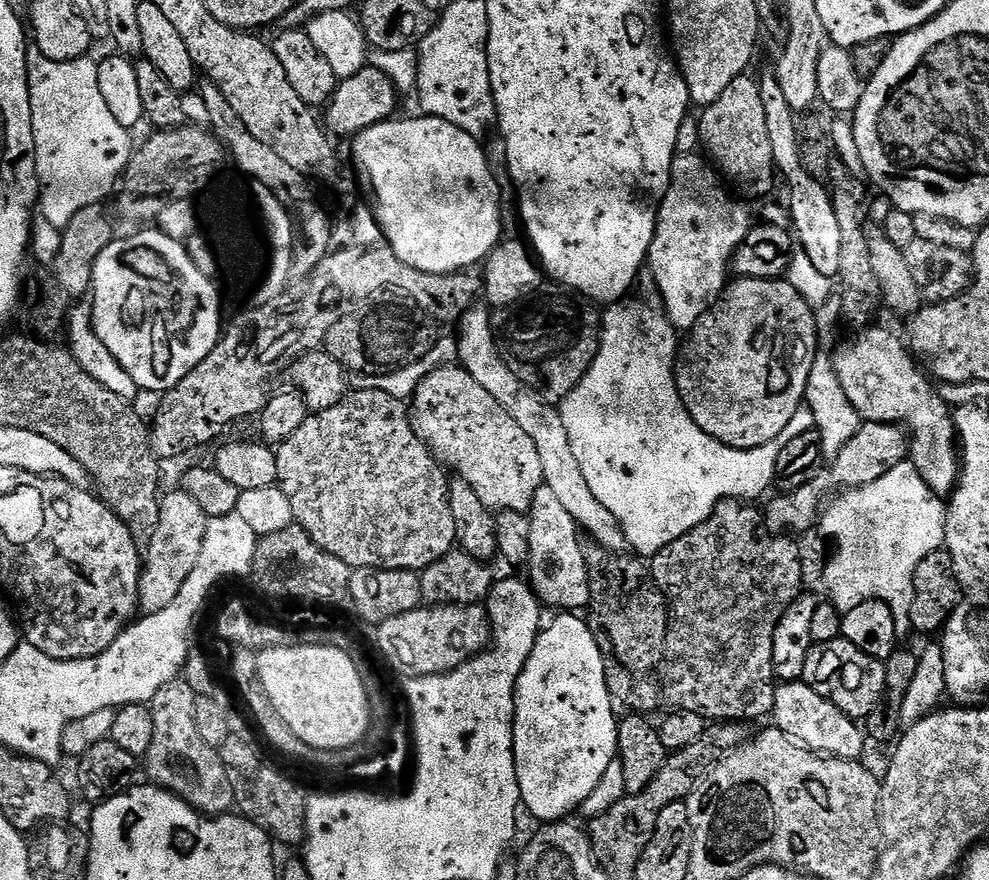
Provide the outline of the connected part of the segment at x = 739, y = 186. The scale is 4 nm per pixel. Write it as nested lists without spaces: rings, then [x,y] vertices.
[[[745,74],[734,78],[734,82],[726,86],[722,98],[701,111],[704,113],[699,114],[698,121],[700,144],[707,159],[737,195],[752,200],[771,194],[772,179],[777,179],[778,171],[766,127],[760,85],[750,77]]]

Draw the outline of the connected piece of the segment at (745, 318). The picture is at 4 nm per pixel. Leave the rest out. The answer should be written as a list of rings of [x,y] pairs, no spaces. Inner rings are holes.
[[[736,278],[725,287],[723,296],[690,329],[688,341],[678,352],[676,389],[701,430],[710,438],[731,448],[761,448],[794,418],[794,410],[804,403],[806,382],[814,366],[816,349],[816,313],[802,299],[787,279],[745,280]]]

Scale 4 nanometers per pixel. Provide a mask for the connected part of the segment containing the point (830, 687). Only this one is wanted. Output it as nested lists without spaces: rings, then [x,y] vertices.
[[[841,638],[821,644],[813,643],[806,658],[806,670],[802,680],[814,690],[818,690],[822,698],[834,702],[834,706],[838,706],[842,714],[846,714],[851,720],[864,722],[872,715],[872,711],[884,696],[886,686],[884,666],[885,661],[875,660],[873,656],[854,646],[854,642]]]

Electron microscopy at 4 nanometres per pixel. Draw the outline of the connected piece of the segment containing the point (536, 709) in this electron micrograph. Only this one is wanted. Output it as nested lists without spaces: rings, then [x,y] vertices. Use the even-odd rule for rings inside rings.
[[[560,614],[552,625],[545,627],[540,633],[538,642],[534,646],[534,650],[530,654],[530,658],[526,662],[526,666],[522,670],[522,674],[516,683],[516,697],[514,698],[514,706],[516,713],[514,714],[514,766],[518,774],[518,786],[520,787],[520,799],[523,807],[528,808],[528,812],[536,820],[544,820],[540,822],[560,822],[568,816],[572,811],[579,809],[586,802],[586,798],[590,798],[594,786],[598,786],[598,782],[602,782],[602,774],[606,774],[606,766],[610,766],[610,762],[618,759],[618,715],[617,709],[614,707],[612,695],[608,693],[606,686],[606,674],[608,671],[604,668],[604,657],[606,655],[602,644],[596,641],[596,636],[592,633],[593,625],[583,620],[580,614]]]

